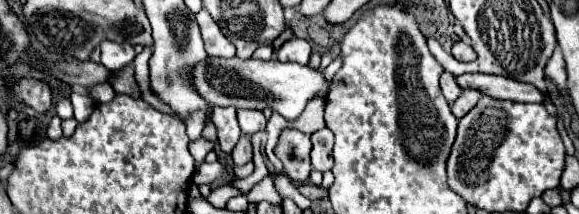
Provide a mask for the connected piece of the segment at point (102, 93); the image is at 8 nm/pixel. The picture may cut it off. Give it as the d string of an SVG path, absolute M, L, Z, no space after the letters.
M100 84L100 86L92 86L92 88L88 88L88 92L98 100L98 102L110 102L110 100L114 100L114 96L116 96L116 92L114 92L114 88L110 86L110 84Z

